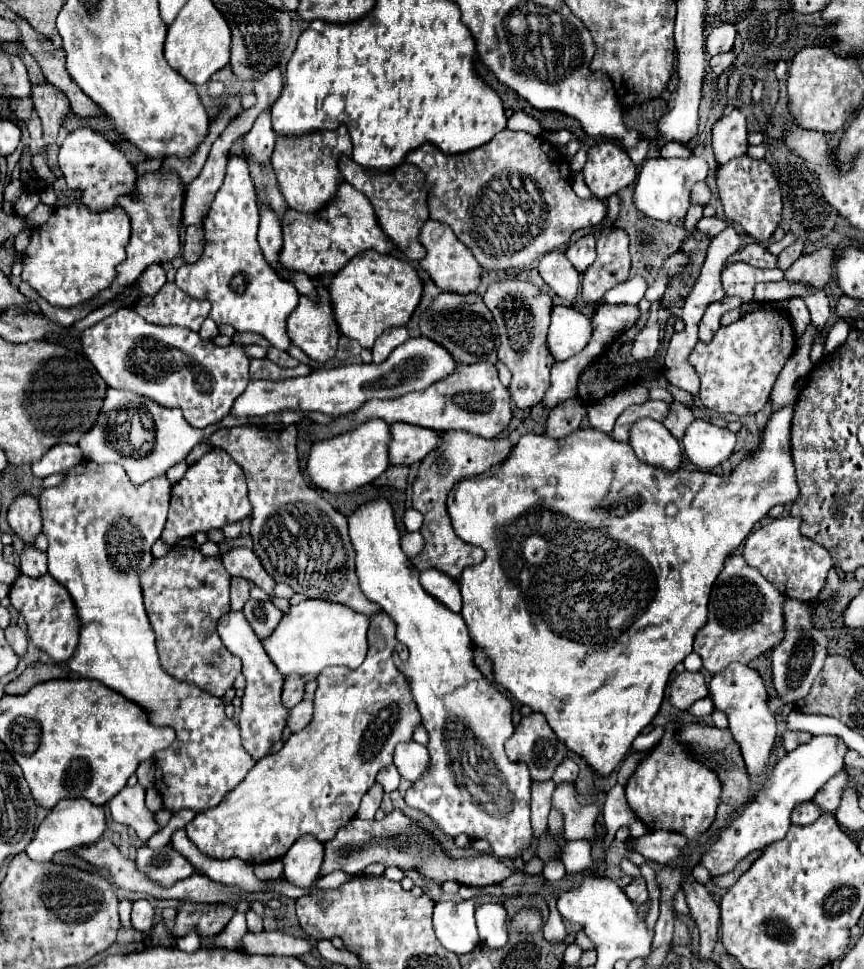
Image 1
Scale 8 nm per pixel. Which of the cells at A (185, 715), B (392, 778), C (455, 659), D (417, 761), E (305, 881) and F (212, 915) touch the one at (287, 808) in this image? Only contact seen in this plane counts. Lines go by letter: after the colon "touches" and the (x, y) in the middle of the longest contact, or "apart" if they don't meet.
A: touches (229, 790)
B: touches (382, 768)
C: touches (410, 687)
D: touches (396, 747)
E: touches (299, 838)
F: apart

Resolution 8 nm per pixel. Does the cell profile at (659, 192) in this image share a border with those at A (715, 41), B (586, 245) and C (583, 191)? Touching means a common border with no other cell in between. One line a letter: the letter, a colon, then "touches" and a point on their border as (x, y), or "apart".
A: apart
B: apart
C: apart

